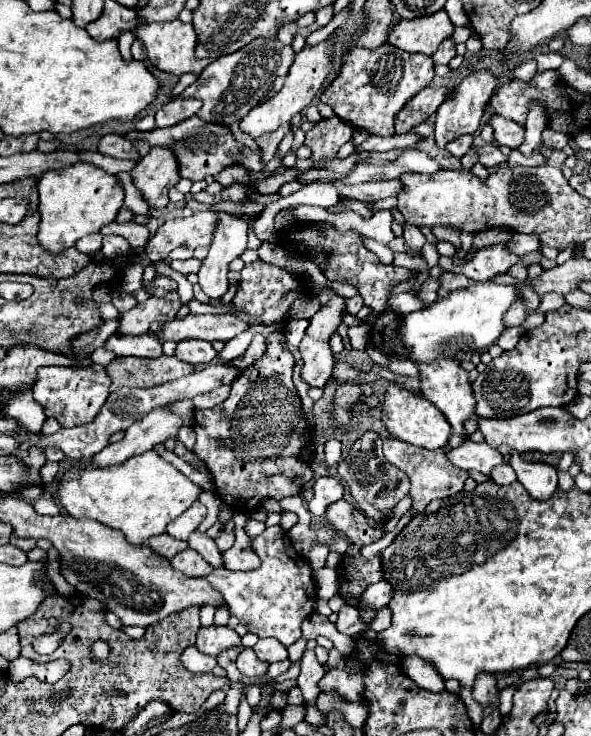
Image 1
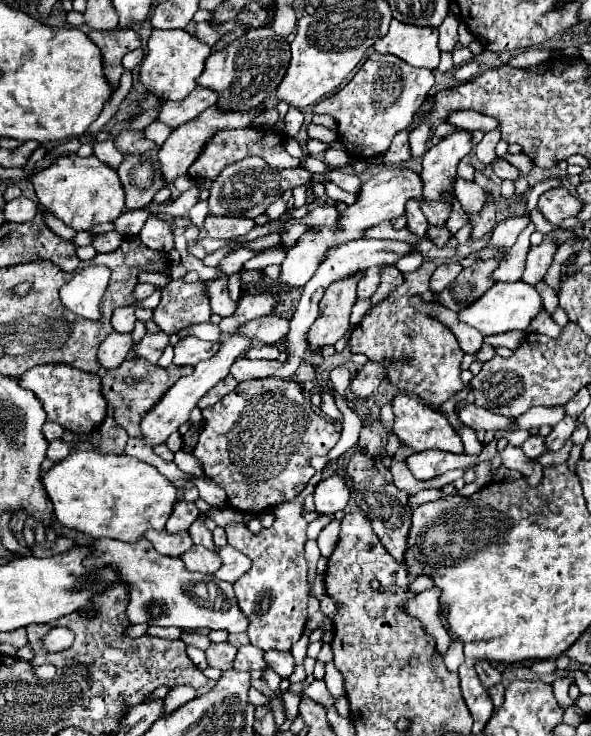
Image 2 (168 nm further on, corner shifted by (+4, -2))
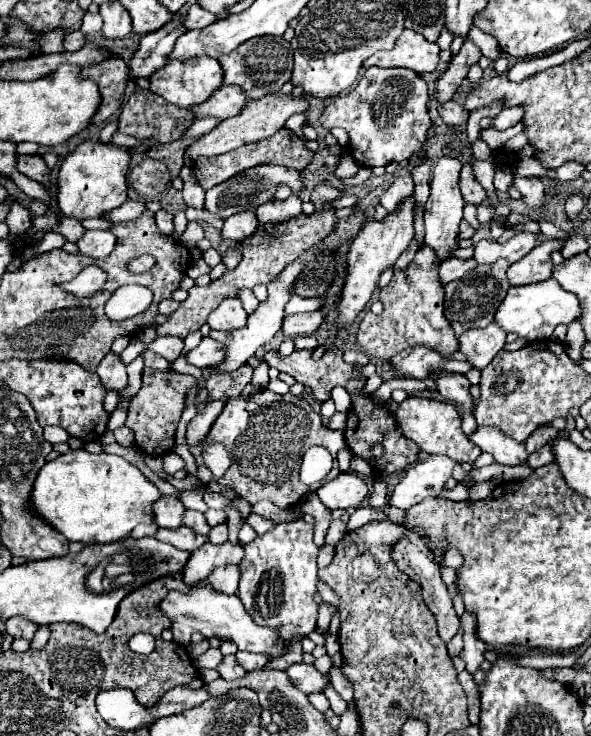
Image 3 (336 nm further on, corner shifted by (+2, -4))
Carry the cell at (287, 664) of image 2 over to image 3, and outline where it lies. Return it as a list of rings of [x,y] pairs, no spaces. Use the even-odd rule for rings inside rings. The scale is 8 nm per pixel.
[[[298,662],[286,668],[288,678],[292,680],[292,684],[296,684],[296,688],[300,688],[302,692],[310,694],[310,692],[322,692],[324,686],[328,684],[328,676],[320,674],[314,666]]]

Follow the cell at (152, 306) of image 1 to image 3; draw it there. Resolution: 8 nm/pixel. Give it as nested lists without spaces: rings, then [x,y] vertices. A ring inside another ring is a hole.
[[[108,352],[108,356],[104,356],[96,374],[100,376],[106,390],[118,390],[120,392],[128,384],[126,364],[122,362],[120,354],[116,354],[116,352]]]

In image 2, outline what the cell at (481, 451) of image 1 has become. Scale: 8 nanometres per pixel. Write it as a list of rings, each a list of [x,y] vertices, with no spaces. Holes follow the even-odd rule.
[[[426,450],[416,452],[406,458],[406,464],[416,480],[432,480],[434,476],[440,476],[454,468],[472,468],[478,456],[470,454],[452,454],[442,450]]]

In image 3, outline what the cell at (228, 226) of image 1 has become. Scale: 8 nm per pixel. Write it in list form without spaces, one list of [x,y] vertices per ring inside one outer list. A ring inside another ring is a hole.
[[[240,298],[222,300],[220,306],[208,316],[208,324],[214,330],[236,330],[246,324],[246,310],[242,308]]]

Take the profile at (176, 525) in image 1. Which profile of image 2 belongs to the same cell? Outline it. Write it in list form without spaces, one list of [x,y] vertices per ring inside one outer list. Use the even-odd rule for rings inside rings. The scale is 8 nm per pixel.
[[[176,502],[172,508],[172,514],[166,522],[166,530],[168,532],[180,532],[180,530],[188,530],[188,526],[200,516],[200,510],[196,508],[196,504],[192,502]]]

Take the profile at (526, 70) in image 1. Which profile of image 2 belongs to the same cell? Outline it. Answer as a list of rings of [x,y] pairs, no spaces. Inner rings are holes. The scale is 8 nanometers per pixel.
[[[454,132],[444,136],[444,140],[436,146],[432,146],[424,154],[424,168],[420,172],[426,202],[440,202],[442,194],[454,196],[454,180],[456,180],[456,168],[458,162],[470,154],[472,142],[470,142],[470,132]]]

